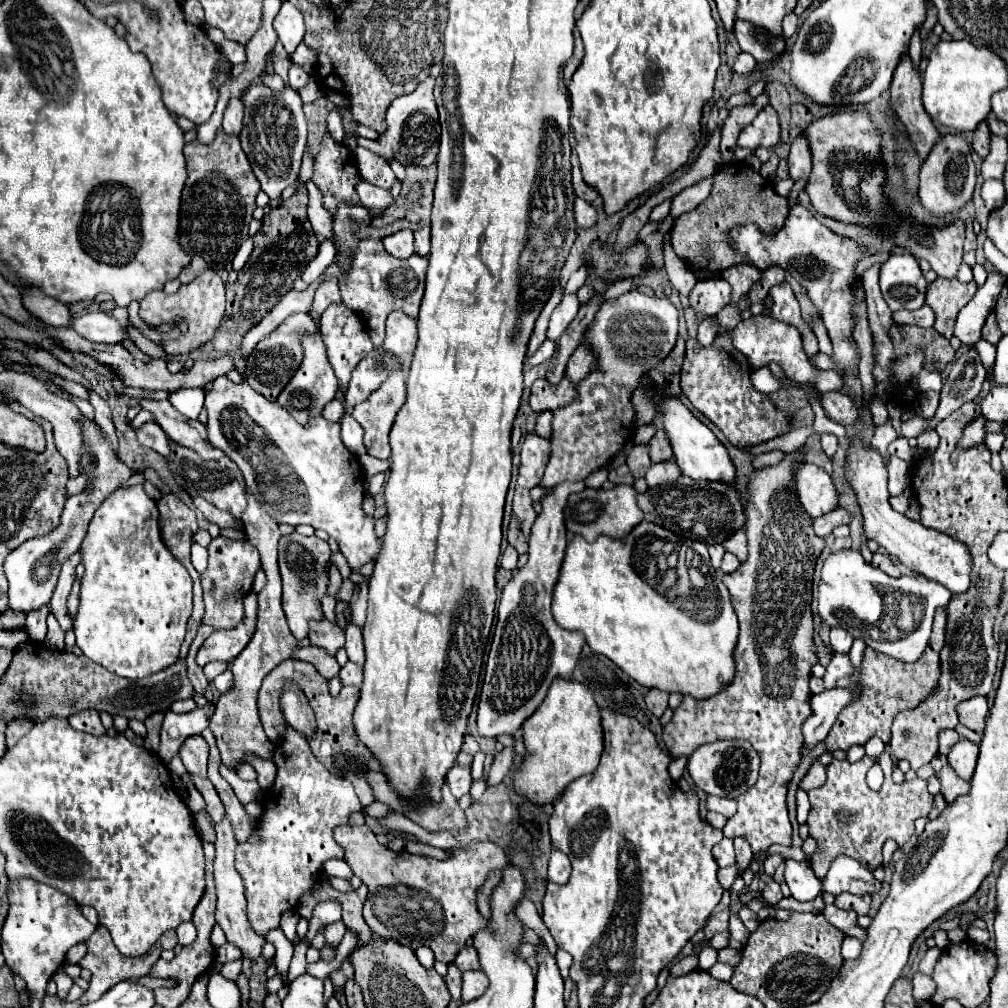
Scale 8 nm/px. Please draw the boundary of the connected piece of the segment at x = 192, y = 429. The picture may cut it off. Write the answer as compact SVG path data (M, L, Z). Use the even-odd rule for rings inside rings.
M139 398L139 404L143 410L149 410L155 418L155 422L165 430L165 434L185 446L195 450L199 456L205 460L219 460L223 452L213 448L207 440L207 430L199 420L189 420L183 414L179 414L169 400L149 400L149 398Z

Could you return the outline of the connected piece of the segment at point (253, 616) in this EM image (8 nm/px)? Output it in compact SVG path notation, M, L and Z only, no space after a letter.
M249 592L245 598L245 612L247 620L239 624L239 628L233 628L231 632L213 632L201 646L201 652L197 654L197 664L205 666L213 660L235 660L243 648L249 644L255 624L257 624L257 594Z

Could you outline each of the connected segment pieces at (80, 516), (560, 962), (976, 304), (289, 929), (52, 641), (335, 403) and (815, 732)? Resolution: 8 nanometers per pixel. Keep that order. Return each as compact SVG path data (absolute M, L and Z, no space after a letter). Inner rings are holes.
M83 416L83 426L87 428L87 444L91 444L91 448L87 448L87 452L91 452L91 456L87 456L87 460L83 460L83 468L81 468L81 472L89 474L87 488L81 494L67 498L67 504L65 504L63 516L61 516L61 524L59 524L59 528L55 528L55 532L51 536L39 536L37 540L29 540L29 542L21 544L19 548L15 548L5 558L5 574L9 580L9 606L7 608L13 612L31 612L31 610L41 608L43 604L49 604L53 590L55 590L55 580L59 576L59 568L61 568L63 560L67 556L71 556L71 552L75 552L81 546L87 526L93 518L93 512L103 504L103 500L113 490L117 490L131 476L131 470L111 450L109 440L103 434L103 430L95 422L89 422L85 416Z
M559 948L557 954L555 954L555 958L557 958L557 966L561 968L561 976L563 976L563 980L567 980L567 978L569 978L569 968L571 968L571 954Z
M989 272L987 282L977 290L973 300L959 312L955 324L955 336L965 344L971 346L981 340L981 328L985 324L987 314L993 310L995 300L1003 288L1005 276L1001 272Z
M294 909L284 912L281 916L280 928L291 942L294 940L294 934L296 934L296 927L300 918L301 916Z
M53 614L47 616L47 624L49 624L49 632L47 632L47 638L45 638L45 644L53 650L63 650L63 630L59 626L59 622L55 620Z
M335 398L335 400L331 400L325 408L323 408L323 418L325 420L331 420L331 422L339 422L341 420L341 416L343 416L343 412L345 412L345 406L343 406L343 402L339 400L339 398Z
M857 684L851 688L835 688L811 696L811 716L803 722L803 736L809 748L827 738L837 714L847 706L847 700L851 700L855 692L859 692Z

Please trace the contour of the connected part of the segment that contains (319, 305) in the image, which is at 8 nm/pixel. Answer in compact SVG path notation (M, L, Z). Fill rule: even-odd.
M329 280L329 282L323 282L317 292L315 292L315 302L313 302L313 322L319 324L319 318L321 314L325 312L325 308L329 304L339 304L341 302L341 296L339 296L339 286L335 284L335 280Z

